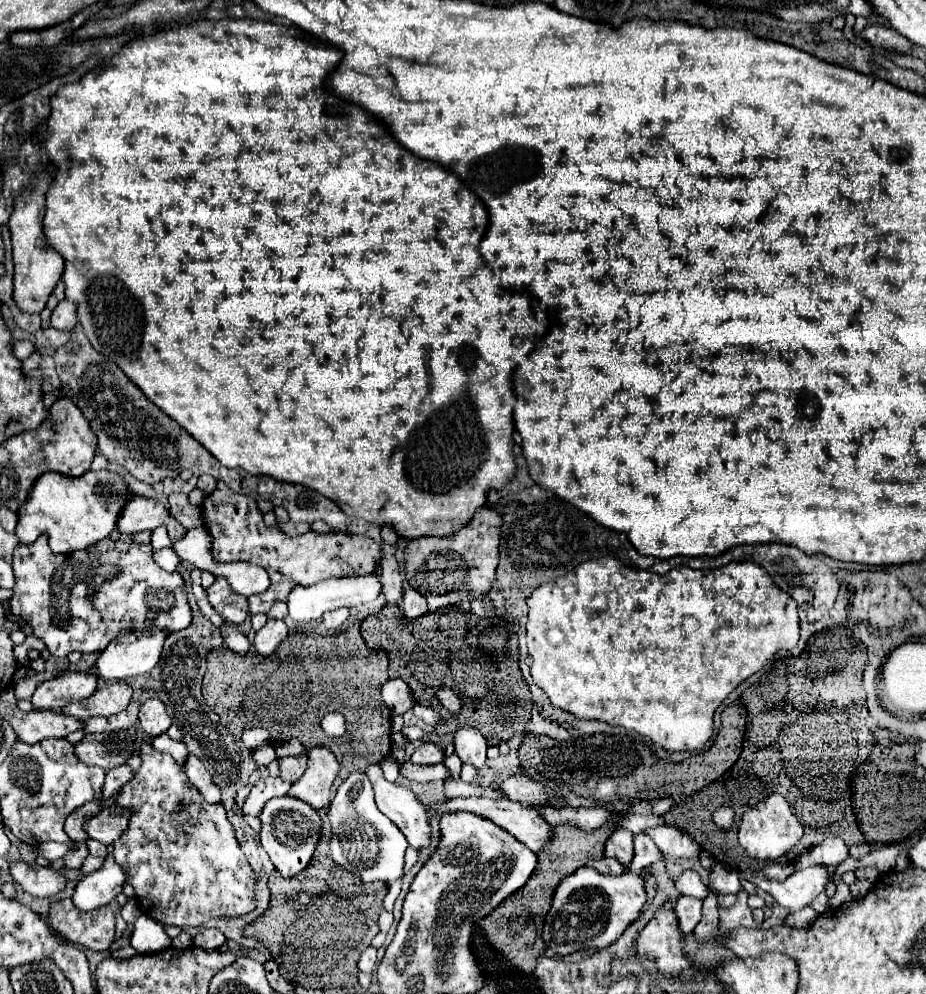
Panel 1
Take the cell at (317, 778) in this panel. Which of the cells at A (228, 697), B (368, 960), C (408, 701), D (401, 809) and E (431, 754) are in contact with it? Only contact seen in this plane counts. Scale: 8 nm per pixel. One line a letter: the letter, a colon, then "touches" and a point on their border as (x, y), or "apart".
A: touches (322, 746)
B: apart
C: apart
D: apart
E: apart

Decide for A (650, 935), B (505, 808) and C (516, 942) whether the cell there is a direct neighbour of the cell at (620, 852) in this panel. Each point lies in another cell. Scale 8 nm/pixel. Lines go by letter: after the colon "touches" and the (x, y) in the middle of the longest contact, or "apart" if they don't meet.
A: apart
B: apart
C: touches (607, 841)

